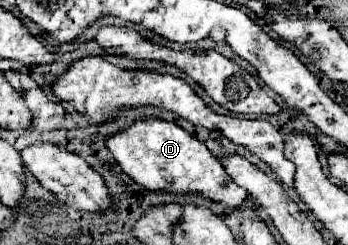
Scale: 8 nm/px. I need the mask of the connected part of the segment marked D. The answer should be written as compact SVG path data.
M162 118L136 120L128 128L108 136L106 148L112 152L120 168L146 190L202 192L204 196L222 202L228 208L240 206L246 198L246 190L232 182L218 158L212 156L212 152L196 136L188 134L176 122Z

